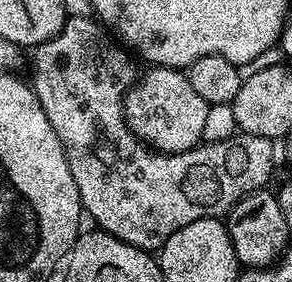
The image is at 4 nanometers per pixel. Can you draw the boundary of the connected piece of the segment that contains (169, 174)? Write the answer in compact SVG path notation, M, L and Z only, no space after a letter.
M68 16L67 21L63 24L62 31L57 36L42 41L33 49L33 53L35 53L35 81L33 80L33 88L37 99L41 103L41 111L45 111L45 119L49 119L53 131L57 131L57 139L61 139L61 147L65 151L69 171L73 171L73 183L77 183L77 191L81 195L84 214L88 218L92 217L95 220L92 222L98 228L102 229L104 233L111 233L117 239L121 239L138 249L158 251L165 243L165 239L169 235L173 235L173 231L181 231L181 227L186 227L188 223L197 223L197 219L205 219L206 217L222 218L230 213L232 207L245 195L255 193L258 189L268 188L269 183L267 183L267 180L270 179L271 172L275 169L275 149L271 146L274 144L270 137L239 133L224 141L200 144L198 147L184 153L160 153L144 145L139 138L132 135L131 130L127 128L126 119L123 118L123 99L127 96L128 89L135 84L137 72L135 73L135 65L131 62L132 54L122 44L114 43L115 45L111 45L110 40L112 41L112 38L109 36L108 30L98 20L91 17Z

